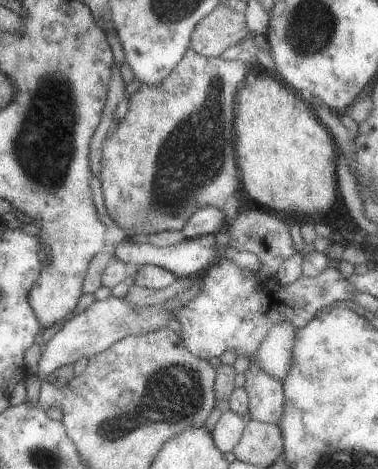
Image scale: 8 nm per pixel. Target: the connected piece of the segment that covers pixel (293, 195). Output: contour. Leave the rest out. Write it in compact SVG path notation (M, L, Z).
M268 74L259 75L253 83L249 85L243 84L237 92L235 98L235 155L237 155L237 167L239 167L239 177L241 177L241 185L247 191L248 195L257 205L271 207L275 211L285 211L285 213L297 213L297 215L315 215L315 213L327 213L327 209L333 207L335 199L337 199L337 170L338 155L336 145L333 145L334 138L329 131L317 121L315 109L311 109L311 105L307 100L303 101L300 93L296 93L289 86L281 85L279 80L272 79Z

